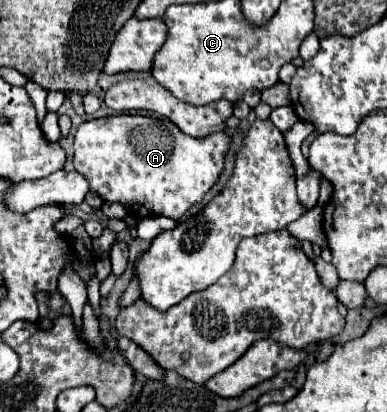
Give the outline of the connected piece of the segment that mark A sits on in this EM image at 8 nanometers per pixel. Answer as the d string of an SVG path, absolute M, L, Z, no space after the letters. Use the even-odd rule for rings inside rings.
M111 115L79 125L75 133L75 169L87 175L91 181L91 191L107 203L121 203L131 217L143 219L153 215L181 219L195 203L199 203L211 187L219 181L225 169L225 153L231 145L231 135L213 133L203 139L185 135L169 119L151 119L145 115Z

